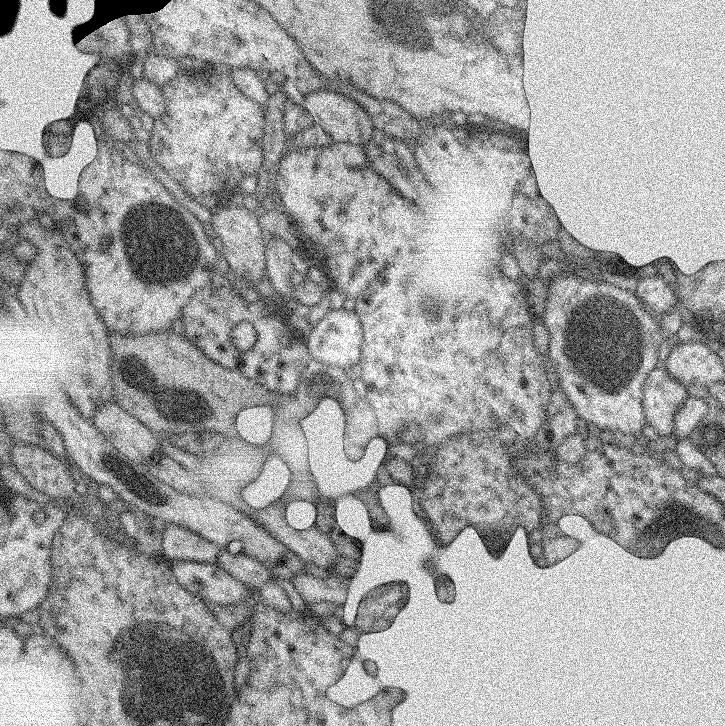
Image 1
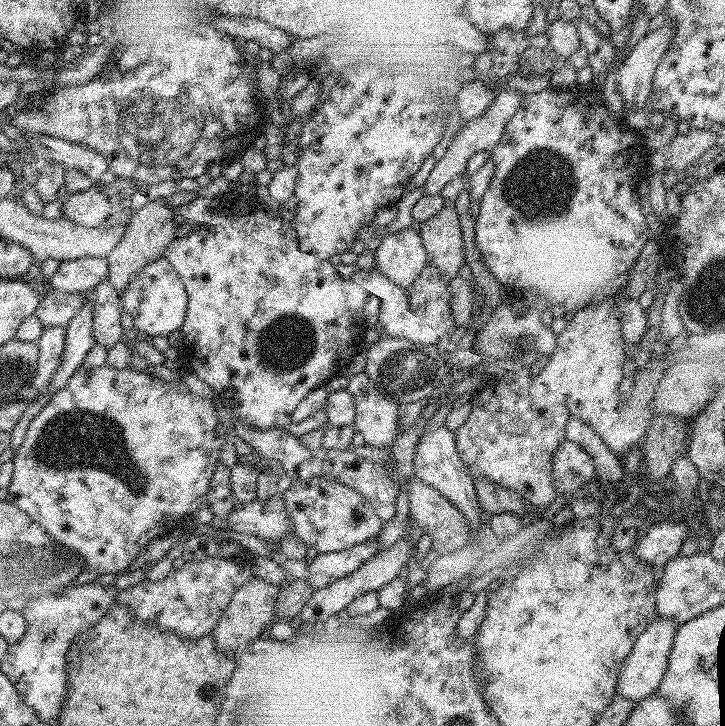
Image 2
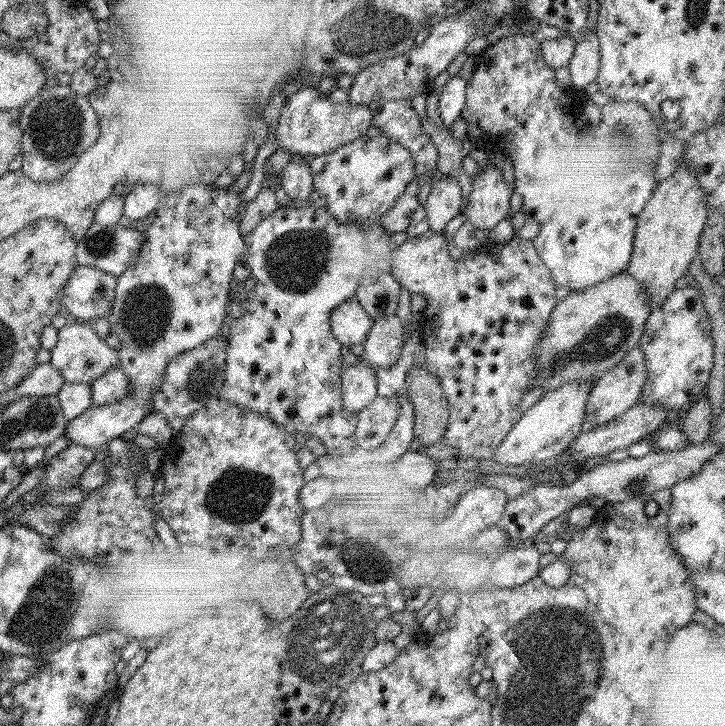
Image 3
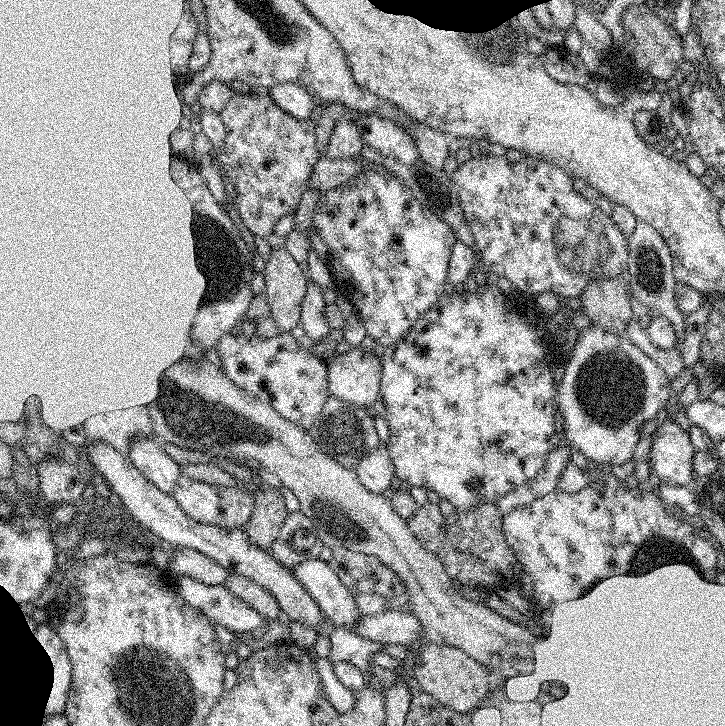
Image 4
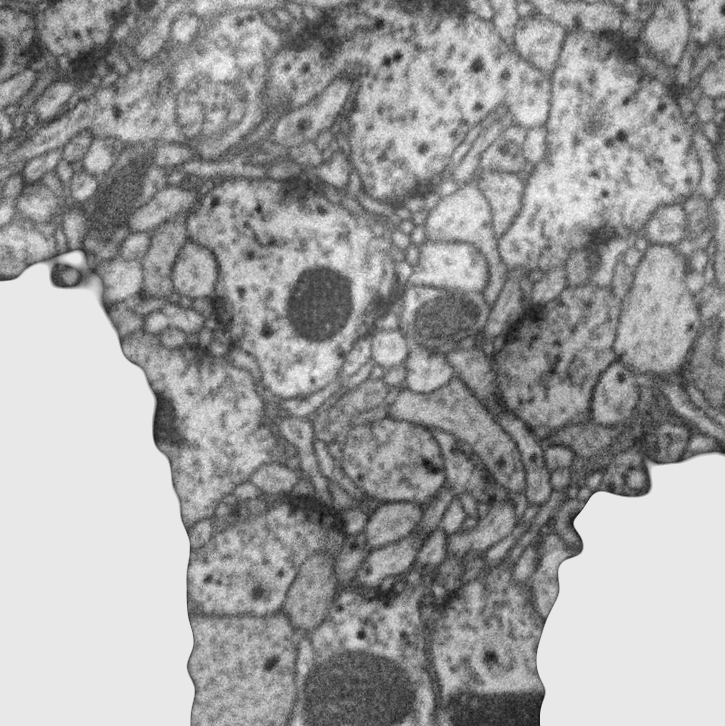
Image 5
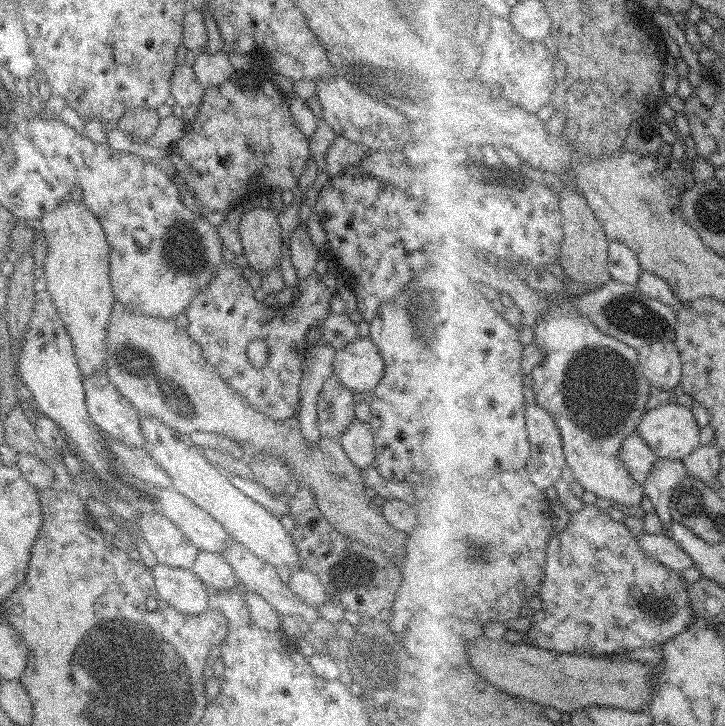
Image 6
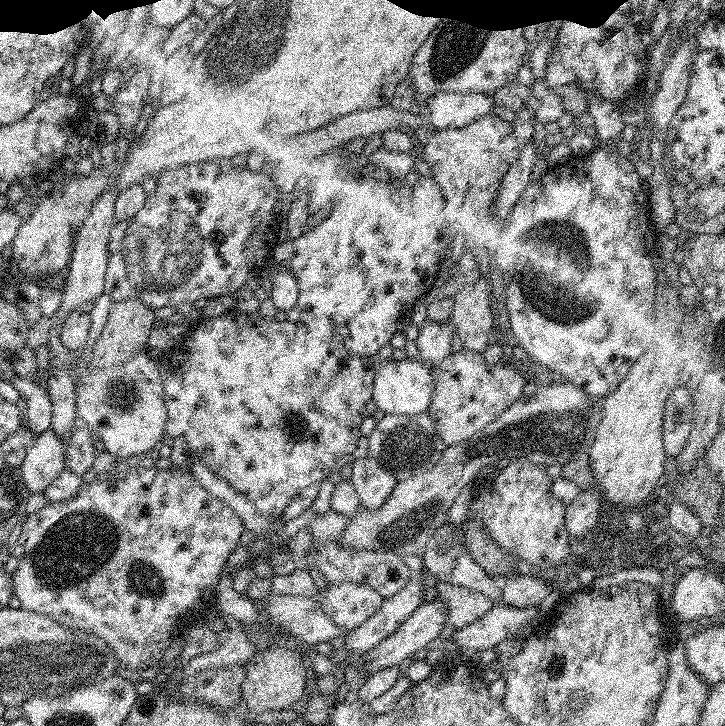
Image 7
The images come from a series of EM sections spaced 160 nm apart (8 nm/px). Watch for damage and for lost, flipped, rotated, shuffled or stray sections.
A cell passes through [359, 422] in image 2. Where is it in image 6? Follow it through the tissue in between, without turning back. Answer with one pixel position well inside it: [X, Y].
[356, 441]

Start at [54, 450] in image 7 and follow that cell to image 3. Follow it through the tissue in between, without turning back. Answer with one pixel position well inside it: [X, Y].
[114, 386]

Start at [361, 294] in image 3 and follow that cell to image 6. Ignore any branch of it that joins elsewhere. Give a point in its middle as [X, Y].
[337, 331]

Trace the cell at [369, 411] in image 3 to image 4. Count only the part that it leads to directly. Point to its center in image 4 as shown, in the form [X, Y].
[192, 405]

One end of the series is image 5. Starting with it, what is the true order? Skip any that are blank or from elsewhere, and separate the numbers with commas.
5, 2, 7, 4, 1, 6, 3

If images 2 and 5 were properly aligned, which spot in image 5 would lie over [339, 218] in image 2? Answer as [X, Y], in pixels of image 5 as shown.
[397, 180]

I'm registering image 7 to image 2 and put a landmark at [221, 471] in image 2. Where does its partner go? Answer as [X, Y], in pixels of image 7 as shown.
[229, 562]

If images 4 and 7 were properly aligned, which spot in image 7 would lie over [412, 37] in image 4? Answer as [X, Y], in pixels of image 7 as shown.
[326, 45]

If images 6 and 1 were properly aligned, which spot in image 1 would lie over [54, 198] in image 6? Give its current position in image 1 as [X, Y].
[25, 211]

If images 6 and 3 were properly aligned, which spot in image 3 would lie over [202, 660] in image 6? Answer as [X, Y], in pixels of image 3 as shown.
[498, 663]

